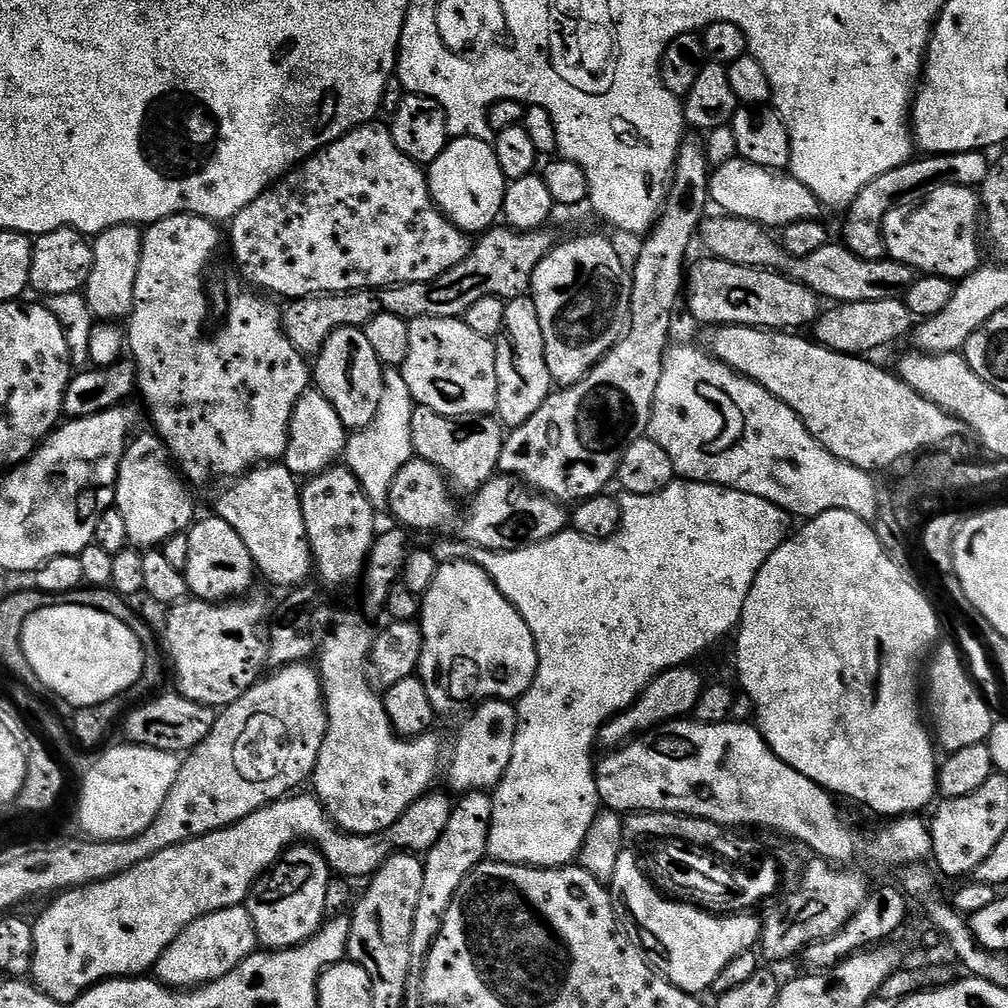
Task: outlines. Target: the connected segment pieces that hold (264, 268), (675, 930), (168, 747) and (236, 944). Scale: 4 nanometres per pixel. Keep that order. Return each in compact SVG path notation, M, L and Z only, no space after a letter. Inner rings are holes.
M380 123L362 124L321 148L230 221L232 252L253 289L276 298L285 296L285 301L291 302L329 292L432 282L472 253L469 233L448 219L432 200L427 171L394 146L391 127Z
M626 850L618 858L618 866L614 866L614 878L610 885L610 891L619 911L625 917L628 915L632 919L632 924L636 927L637 932L635 932L635 935L644 951L655 957L668 981L684 992L704 994L705 991L707 993L712 987L714 978L718 978L718 974L722 974L722 970L726 970L726 965L734 962L734 958L738 958L738 954L753 951L759 945L762 929L762 920L759 915L757 917L744 916L748 914L711 916L708 910L701 910L699 907L690 904L681 904L667 895L661 894L657 885L649 877L648 880L644 877L644 872L640 869L635 854L632 853L632 850Z
M171 690L165 696L153 695L153 700L140 704L132 713L125 715L122 720L127 743L137 744L143 748L157 748L177 754L187 754L203 742L214 730L217 709L194 702L181 696L179 691ZM128 716L128 717L127 717Z
M247 907L227 908L221 912L211 912L209 916L204 916L192 923L165 950L162 958L156 963L154 972L161 984L166 984L173 990L191 990L201 984L208 984L212 980L217 980L226 974L230 974L230 970L237 968L243 960L257 951L257 948L258 941L256 939L256 931L254 930L254 922L250 918Z

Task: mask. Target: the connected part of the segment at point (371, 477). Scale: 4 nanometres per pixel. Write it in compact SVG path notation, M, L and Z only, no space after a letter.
M387 367L383 378L384 390L382 403L378 406L374 422L368 429L353 431L348 437L344 455L345 465L362 482L362 488L370 498L372 507L378 512L388 508L390 486L398 471L406 462L415 457L413 450L413 410L415 400L406 385L404 373L400 368Z

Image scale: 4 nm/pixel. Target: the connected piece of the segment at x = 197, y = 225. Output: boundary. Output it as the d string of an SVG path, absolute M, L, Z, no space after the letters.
M180 214L184 216L168 216L157 224L152 224L144 232L144 245L142 246L142 262L138 266L138 282L134 282L134 306L132 315L126 324L126 348L130 353L130 359L136 364L136 383L139 395L144 395L148 403L148 412L152 415L152 424L155 435L160 437L161 442L168 447L168 453L179 471L193 485L204 484L217 476L223 482L232 482L245 475L249 470L263 466L269 462L283 461L288 450L288 431L292 422L294 408L305 392L309 391L314 380L314 372L304 353L299 352L290 342L290 338L284 332L284 317L282 308L276 304L275 299L261 294L256 290L247 290L231 297L228 302L228 311L223 317L224 325L217 330L216 336L204 336L204 323L210 317L210 303L206 291L206 279L204 271L208 263L216 256L220 248L220 232L215 228L213 221L206 216L194 216L191 214Z

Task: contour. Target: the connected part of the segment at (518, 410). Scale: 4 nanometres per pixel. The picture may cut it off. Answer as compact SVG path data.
M531 295L507 301L506 318L502 318L502 330L494 343L498 366L495 415L505 429L511 430L522 426L526 418L534 418L538 406L542 406L542 402L546 402L546 398L554 391L550 370L546 370L542 322L538 322L538 306L534 306Z

